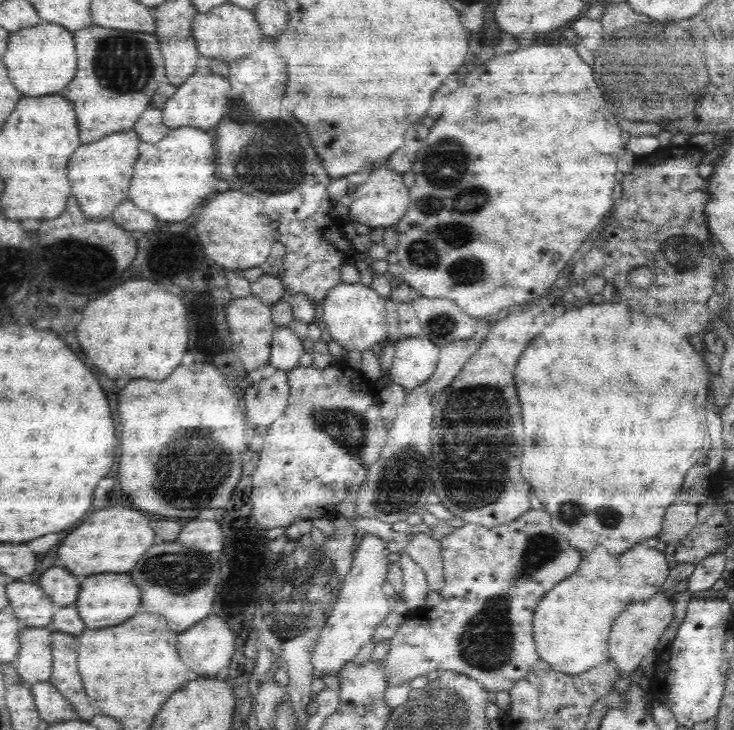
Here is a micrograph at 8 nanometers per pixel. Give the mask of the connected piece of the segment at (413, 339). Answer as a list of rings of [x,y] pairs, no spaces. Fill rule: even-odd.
[[[403,336],[395,344],[395,354],[393,356],[393,363],[389,368],[392,380],[396,386],[404,387],[404,390],[411,391],[426,382],[439,363],[440,347],[430,340],[422,336]]]

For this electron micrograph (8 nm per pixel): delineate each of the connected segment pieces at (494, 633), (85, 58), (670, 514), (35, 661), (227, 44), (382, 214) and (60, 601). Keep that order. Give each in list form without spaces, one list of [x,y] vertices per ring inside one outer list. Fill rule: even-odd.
[[[530,509],[524,512],[520,518],[508,522],[508,524],[500,524],[494,528],[486,528],[480,524],[472,522],[464,522],[464,525],[456,528],[452,534],[444,536],[442,540],[438,540],[441,548],[441,555],[444,565],[444,588],[440,590],[439,594],[442,596],[440,604],[435,609],[426,610],[423,618],[412,618],[406,620],[398,632],[390,638],[390,652],[384,658],[384,668],[386,675],[387,686],[396,686],[410,682],[414,678],[420,676],[434,676],[441,671],[452,671],[458,674],[466,675],[478,681],[486,691],[492,690],[498,692],[499,690],[508,691],[513,688],[514,683],[521,678],[524,678],[529,673],[532,665],[536,665],[541,659],[537,654],[537,647],[533,637],[533,617],[537,610],[538,604],[542,598],[553,590],[558,583],[574,574],[574,570],[578,570],[579,564],[582,562],[580,550],[570,546],[570,543],[554,530],[550,515],[544,509]]]
[[[96,25],[72,33],[78,48],[78,72],[70,86],[60,94],[76,106],[74,110],[78,114],[82,142],[96,142],[107,134],[132,129],[139,116],[151,106],[156,89],[166,81],[165,64],[158,37],[147,32],[123,31]],[[138,62],[146,62],[148,66]],[[138,66],[150,68],[150,72],[140,72]],[[100,68],[104,68],[104,72],[100,72]]]
[[[674,503],[664,514],[662,528],[658,532],[660,541],[666,544],[682,542],[698,523],[698,506],[694,503]]]
[[[22,627],[19,631],[21,648],[16,658],[17,672],[22,681],[30,686],[50,680],[53,664],[52,633],[49,627]]]
[[[230,2],[208,12],[197,13],[191,27],[199,56],[202,57],[222,59],[227,62],[238,61],[258,50],[258,46],[262,46],[263,32],[256,22],[253,11]]]
[[[380,166],[375,169],[367,180],[358,185],[351,193],[352,202],[348,205],[350,211],[349,220],[365,224],[373,228],[391,227],[397,223],[410,207],[410,191],[404,184],[402,173]]]
[[[60,566],[46,570],[38,585],[42,586],[43,592],[56,607],[75,605],[76,598],[80,594],[80,584],[76,576]]]

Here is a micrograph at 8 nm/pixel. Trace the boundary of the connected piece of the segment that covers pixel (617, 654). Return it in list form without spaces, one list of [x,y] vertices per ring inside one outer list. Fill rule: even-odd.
[[[658,592],[652,599],[642,602],[633,602],[627,610],[617,619],[609,636],[609,659],[618,667],[618,674],[621,678],[628,678],[642,662],[643,658],[653,652],[660,636],[668,628],[674,618],[673,592]]]

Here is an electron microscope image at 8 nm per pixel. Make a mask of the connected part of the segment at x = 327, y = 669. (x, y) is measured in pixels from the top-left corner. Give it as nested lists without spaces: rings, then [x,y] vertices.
[[[368,533],[358,539],[358,549],[353,552],[351,569],[340,583],[337,602],[327,619],[326,625],[318,632],[317,644],[311,653],[314,678],[324,674],[336,674],[346,664],[353,662],[362,646],[370,643],[376,628],[387,618],[390,601],[382,591],[387,582],[390,550],[382,538]]]

